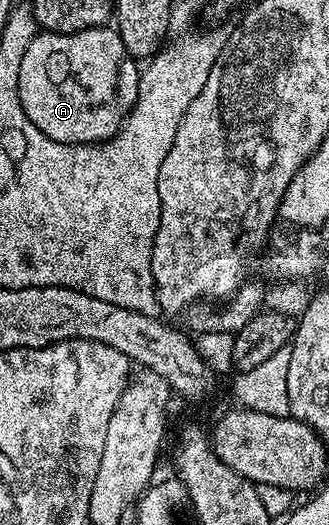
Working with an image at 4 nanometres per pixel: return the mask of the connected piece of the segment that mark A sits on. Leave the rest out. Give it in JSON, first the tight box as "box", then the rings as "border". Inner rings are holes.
{"box":[17,26,140,146],"border":[[[96,26],[78,34],[39,32],[34,36],[23,52],[23,64],[19,64],[17,91],[27,120],[31,120],[43,136],[59,144],[87,146],[105,142],[121,129],[125,117],[133,110],[140,79],[138,59],[127,52],[116,28]]]}

